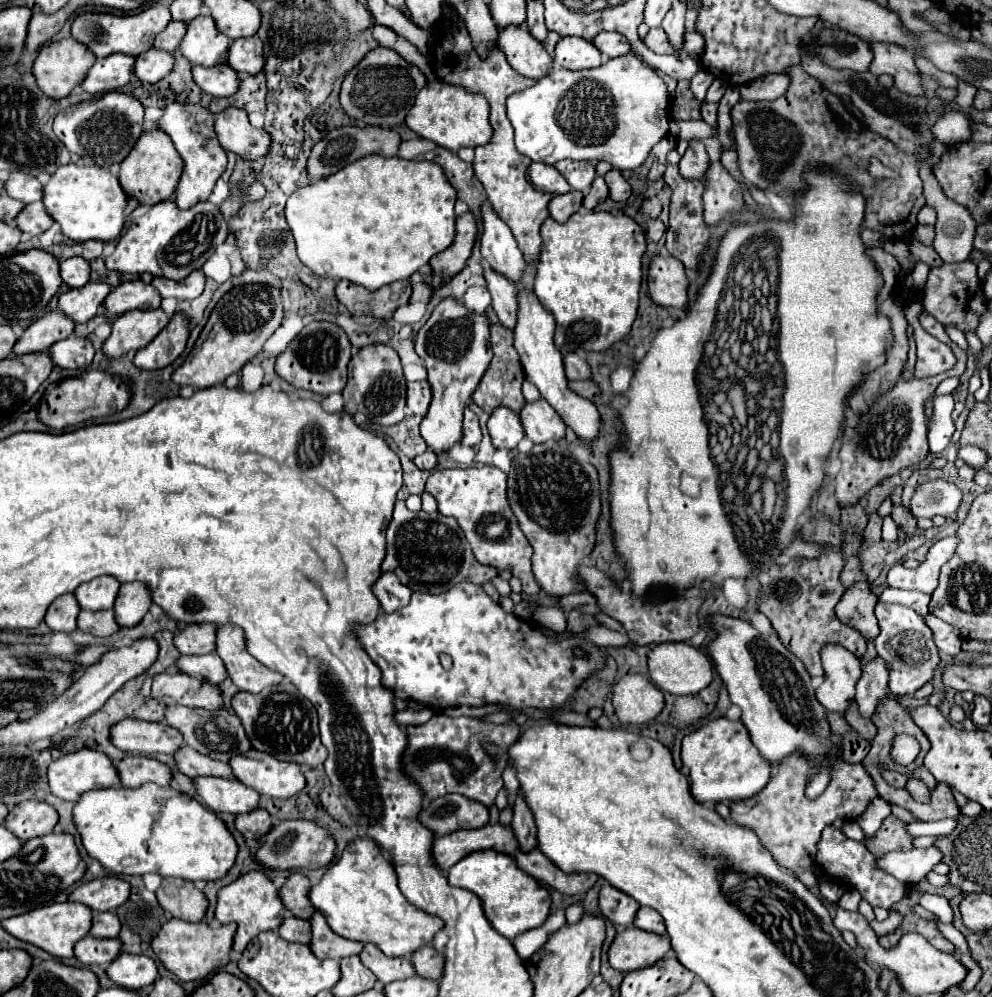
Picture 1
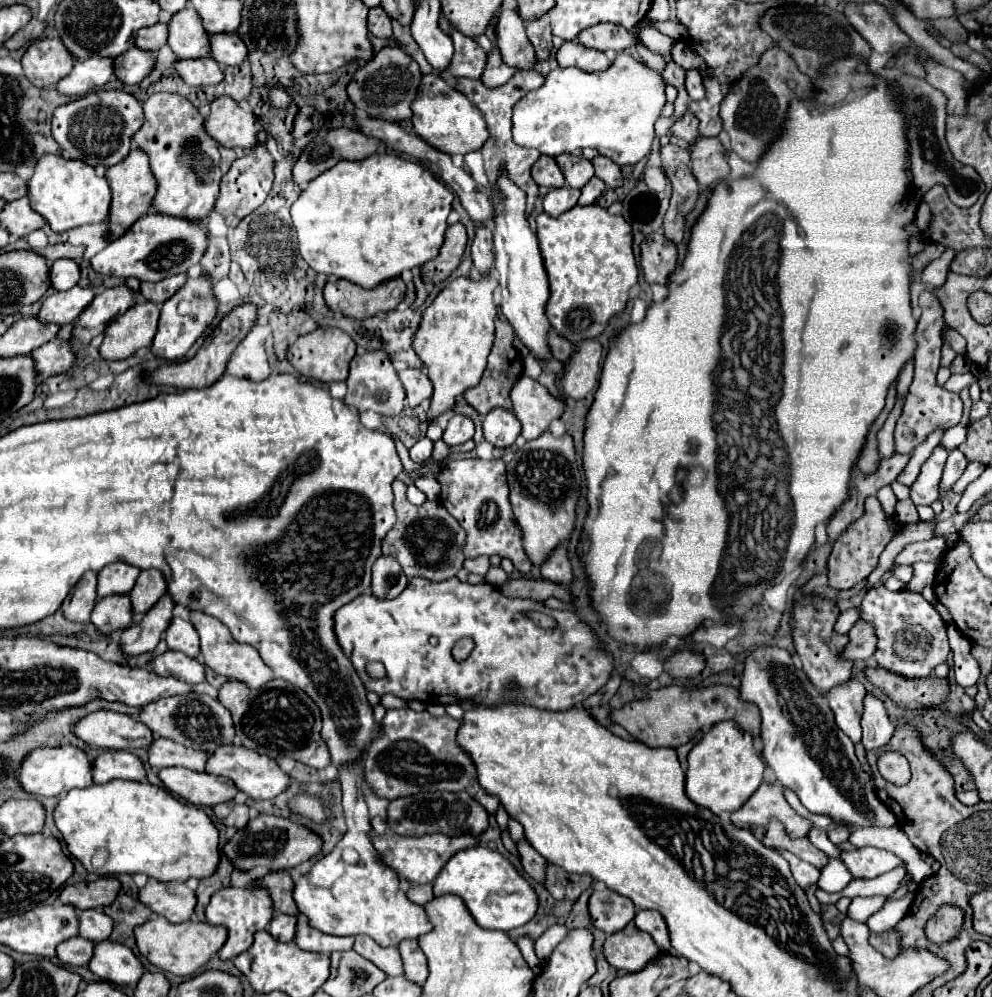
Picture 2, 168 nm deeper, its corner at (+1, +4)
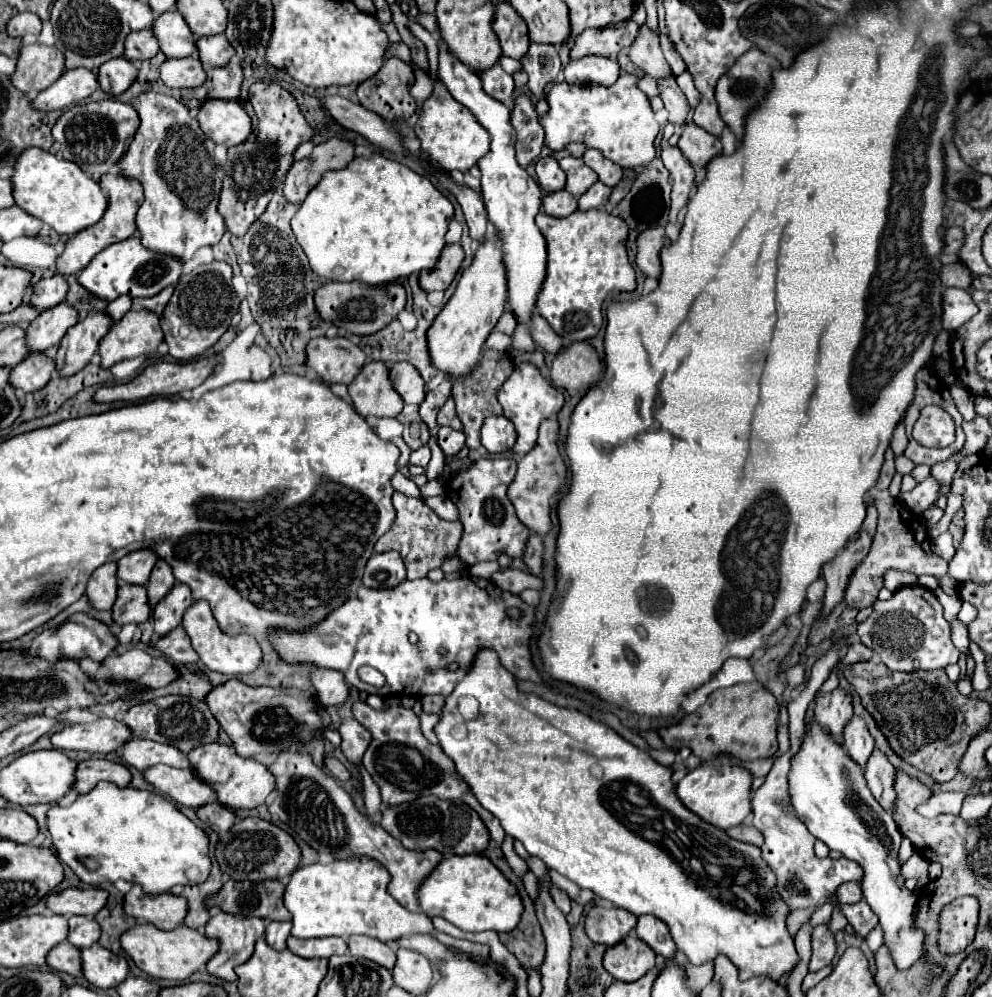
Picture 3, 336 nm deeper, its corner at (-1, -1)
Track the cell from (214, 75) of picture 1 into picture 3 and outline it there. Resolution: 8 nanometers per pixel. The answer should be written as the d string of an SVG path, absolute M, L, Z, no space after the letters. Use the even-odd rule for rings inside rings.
M191 55L185 59L167 59L161 65L161 79L167 87L177 89L195 89L205 83L205 69L201 67L199 55Z

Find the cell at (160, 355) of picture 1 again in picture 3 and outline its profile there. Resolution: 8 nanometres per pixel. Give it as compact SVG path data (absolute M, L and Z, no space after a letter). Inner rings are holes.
M213 261L185 273L161 315L161 329L165 333L165 343L169 345L169 355L177 361L191 361L211 347L231 325L233 313L239 309L239 295L229 287L231 267L223 261Z

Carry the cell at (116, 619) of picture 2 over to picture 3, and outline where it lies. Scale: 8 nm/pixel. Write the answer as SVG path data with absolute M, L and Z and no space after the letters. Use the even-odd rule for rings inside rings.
M121 585L111 609L111 617L117 625L145 623L151 615L147 605L147 589L143 585Z

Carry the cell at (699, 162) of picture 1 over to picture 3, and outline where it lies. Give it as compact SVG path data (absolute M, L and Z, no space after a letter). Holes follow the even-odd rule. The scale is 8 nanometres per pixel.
M665 79L665 81L657 81L659 89L661 89L661 99L665 103L665 109L669 111L669 123L675 127L683 127L685 123L689 123L689 115L691 115L691 107L687 103L687 97L683 95L683 91L677 87L675 79Z

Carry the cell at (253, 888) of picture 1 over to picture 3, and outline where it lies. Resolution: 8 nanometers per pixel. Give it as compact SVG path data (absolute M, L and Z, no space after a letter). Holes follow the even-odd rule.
M217 911L207 921L207 937L217 937L221 945L215 957L207 963L207 971L225 981L235 981L235 967L253 955L253 945L263 931L263 919L225 915L223 911Z

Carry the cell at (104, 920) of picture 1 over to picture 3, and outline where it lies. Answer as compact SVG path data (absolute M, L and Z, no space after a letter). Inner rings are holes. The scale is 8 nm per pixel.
M69 917L69 943L85 949L99 941L101 927L93 917Z

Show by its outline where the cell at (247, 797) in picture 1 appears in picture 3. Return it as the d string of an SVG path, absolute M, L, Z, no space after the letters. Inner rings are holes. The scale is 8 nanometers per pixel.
M155 765L149 767L143 775L167 797L193 809L217 799L217 795L213 795L213 787L201 783L201 779L193 775L193 769L173 769L169 765Z

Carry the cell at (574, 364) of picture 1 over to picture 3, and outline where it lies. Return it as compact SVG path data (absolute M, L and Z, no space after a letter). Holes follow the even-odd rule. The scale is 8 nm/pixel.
M535 311L533 317L531 317L531 325L529 325L529 331L531 331L531 337L535 341L535 345L547 353L553 353L557 349L563 347L563 339L549 327L549 323L545 323L545 319Z

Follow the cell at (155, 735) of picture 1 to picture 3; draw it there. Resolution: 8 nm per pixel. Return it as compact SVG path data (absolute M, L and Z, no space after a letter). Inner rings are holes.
M99 717L93 723L67 725L63 731L51 737L51 743L63 751L89 751L89 753L113 753L131 739L129 727L109 717Z

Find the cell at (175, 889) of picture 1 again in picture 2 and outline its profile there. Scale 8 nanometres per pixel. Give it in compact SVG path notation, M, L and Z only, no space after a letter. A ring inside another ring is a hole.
M147 880L147 884L139 890L139 902L151 908L155 914L165 916L169 922L179 924L189 920L197 898L195 892L185 886L185 882L161 884L155 880Z

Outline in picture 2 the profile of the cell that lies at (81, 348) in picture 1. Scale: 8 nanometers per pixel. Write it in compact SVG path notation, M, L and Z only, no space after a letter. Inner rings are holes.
M53 338L47 344L33 350L31 358L35 362L35 372L39 376L41 374L55 376L55 374L63 374L63 370L67 370L67 366L71 366L71 362L75 360L75 354L67 342Z

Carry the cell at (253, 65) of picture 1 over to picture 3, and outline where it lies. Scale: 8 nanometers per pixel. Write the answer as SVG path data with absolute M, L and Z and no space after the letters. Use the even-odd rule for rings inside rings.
M225 35L199 37L197 47L199 47L199 57L201 57L205 69L223 67L235 55L235 51L233 51L231 43L225 39Z

